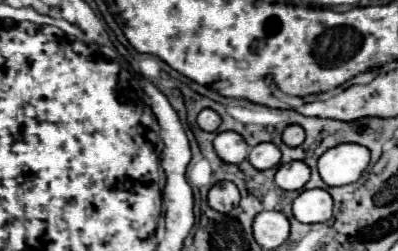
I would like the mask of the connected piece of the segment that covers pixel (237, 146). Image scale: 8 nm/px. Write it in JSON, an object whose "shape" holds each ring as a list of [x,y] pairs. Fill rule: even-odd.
{"shape":[[[219,132],[213,140],[213,148],[227,164],[241,164],[249,154],[247,142],[237,132]]]}

